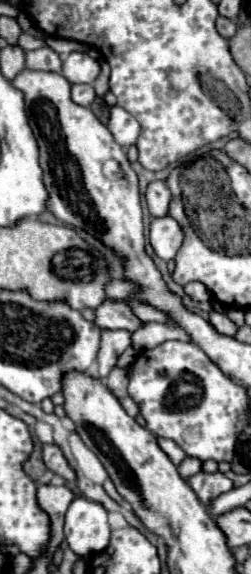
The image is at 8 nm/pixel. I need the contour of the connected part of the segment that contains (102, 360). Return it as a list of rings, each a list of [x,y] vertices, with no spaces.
[[[102,329],[102,343],[100,343],[100,351],[98,351],[98,371],[102,377],[106,377],[110,373],[110,369],[116,365],[118,357],[132,345],[130,341],[130,333],[128,331],[110,331],[110,329]]]

